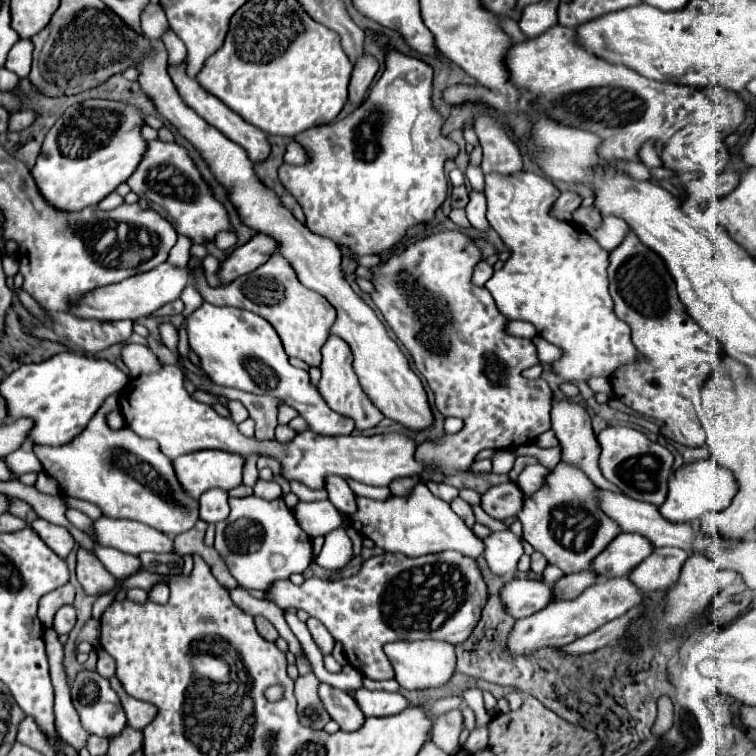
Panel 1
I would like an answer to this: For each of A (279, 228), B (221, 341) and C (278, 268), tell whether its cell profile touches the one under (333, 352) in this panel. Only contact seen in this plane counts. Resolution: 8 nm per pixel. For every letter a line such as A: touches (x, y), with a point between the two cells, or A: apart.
A: touches (357, 374)
B: touches (333, 410)
C: touches (321, 348)

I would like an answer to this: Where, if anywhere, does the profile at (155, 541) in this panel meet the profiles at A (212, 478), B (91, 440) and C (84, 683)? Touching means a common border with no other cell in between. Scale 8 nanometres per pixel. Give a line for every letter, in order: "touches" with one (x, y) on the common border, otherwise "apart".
A: apart
B: touches (140, 522)
C: apart

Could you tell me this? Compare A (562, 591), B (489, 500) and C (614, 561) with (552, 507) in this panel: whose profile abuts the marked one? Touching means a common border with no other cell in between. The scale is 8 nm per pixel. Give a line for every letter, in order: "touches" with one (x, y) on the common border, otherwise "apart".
A: touches (577, 572)
B: touches (521, 508)
C: touches (603, 550)

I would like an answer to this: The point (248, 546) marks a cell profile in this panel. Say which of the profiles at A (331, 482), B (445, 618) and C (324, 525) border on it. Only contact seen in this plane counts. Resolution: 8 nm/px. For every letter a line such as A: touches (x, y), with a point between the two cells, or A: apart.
A: apart
B: touches (275, 582)
C: touches (299, 525)

